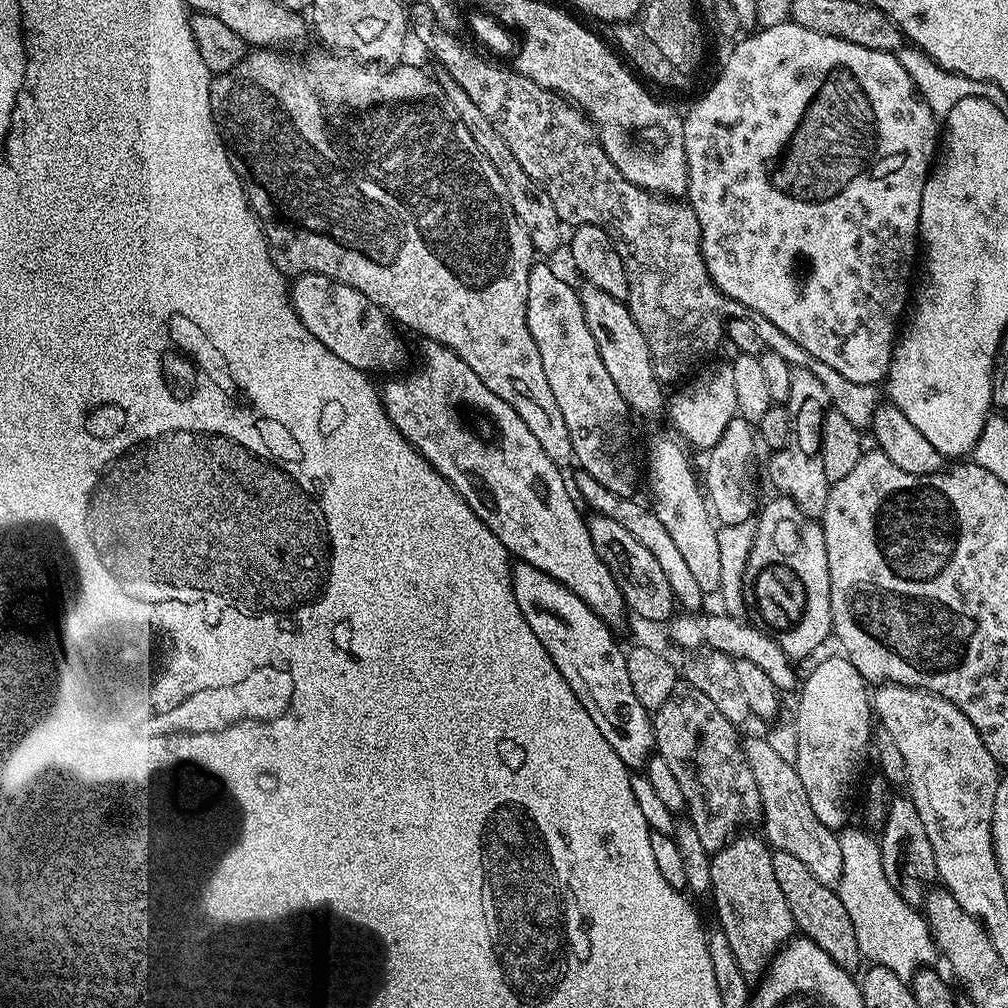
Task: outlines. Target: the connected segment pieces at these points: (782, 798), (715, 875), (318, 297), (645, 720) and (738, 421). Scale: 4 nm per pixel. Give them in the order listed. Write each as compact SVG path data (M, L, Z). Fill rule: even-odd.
M763 735L752 736L743 741L744 753L750 762L750 770L754 770L754 778L758 782L758 790L762 794L763 835L767 843L777 852L794 854L794 858L802 863L822 882L822 886L836 888L842 878L842 849L838 835L818 819L818 814L810 806L806 798L806 786L802 786L802 778L798 778L795 764L785 762L770 746Z
M744 835L729 840L725 848L711 857L710 899L720 919L719 931L726 934L726 942L730 942L742 974L748 981L756 982L768 971L776 953L793 939L797 927L782 895L782 886L774 878L773 849L759 835Z
M307 272L291 281L290 299L292 309L306 330L310 330L310 334L314 334L326 350L338 354L342 362L350 362L350 366L361 370L377 368L380 372L388 372L384 374L403 369L400 367L407 362L408 352L400 337L401 329L383 308L368 303L366 294L354 290L354 286L346 286L329 276Z
M520 562L512 569L512 589L522 610L522 618L534 630L534 638L546 646L546 654L558 666L558 674L566 678L566 686L574 690L578 702L594 718L594 726L610 742L614 754L630 770L645 767L646 758L653 755L656 739L652 733L652 716L634 698L630 673L626 670L626 652L615 640L613 629L578 594L550 578L542 570Z
M737 416L727 423L722 437L707 453L706 474L703 473L702 480L713 515L721 525L749 523L757 513L756 448L758 440L751 421Z

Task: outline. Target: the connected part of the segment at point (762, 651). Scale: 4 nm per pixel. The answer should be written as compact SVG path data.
M681 613L673 617L668 626L669 639L677 647L688 648L687 650L703 650L712 648L716 652L721 652L732 657L733 660L749 660L754 662L766 673L766 678L774 682L781 694L788 694L788 691L795 689L798 684L793 661L788 659L788 655L782 650L780 643L775 640L767 631L759 632L756 628L751 628L748 624L743 624L740 618L732 614L724 616L704 616L705 614Z

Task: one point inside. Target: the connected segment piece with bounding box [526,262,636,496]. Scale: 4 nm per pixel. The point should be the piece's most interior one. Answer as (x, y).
(596, 415)

